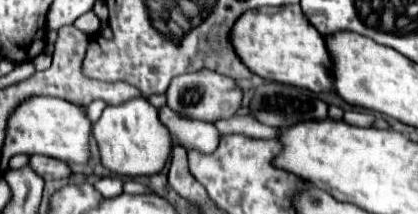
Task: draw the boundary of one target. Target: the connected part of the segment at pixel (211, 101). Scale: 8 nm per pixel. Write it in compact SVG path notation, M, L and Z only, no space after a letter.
M199 70L193 74L177 76L169 90L167 90L167 106L181 118L187 120L203 120L203 122L217 122L223 118L231 118L241 104L241 90L237 88L235 80L221 76L211 70Z

